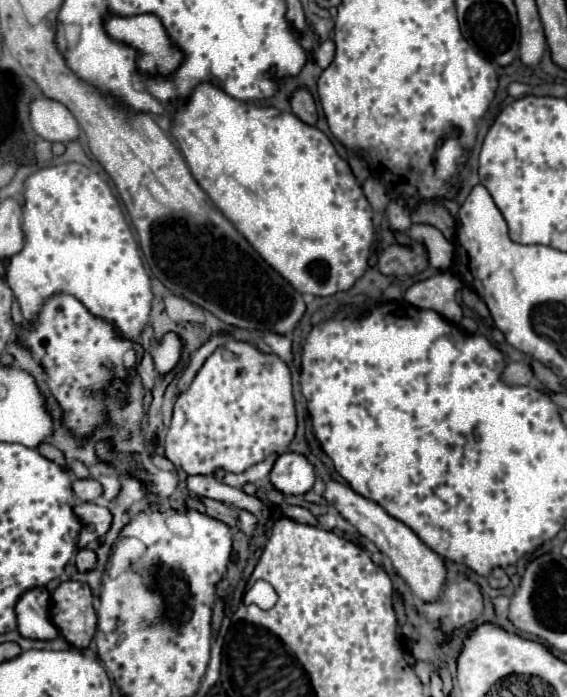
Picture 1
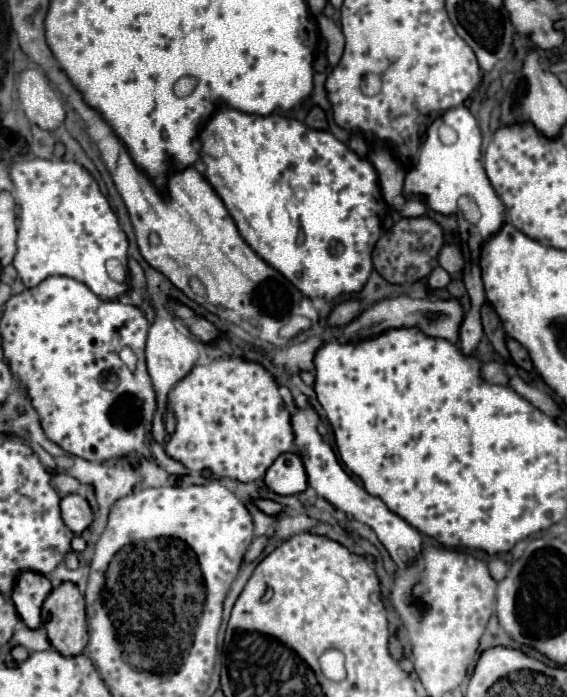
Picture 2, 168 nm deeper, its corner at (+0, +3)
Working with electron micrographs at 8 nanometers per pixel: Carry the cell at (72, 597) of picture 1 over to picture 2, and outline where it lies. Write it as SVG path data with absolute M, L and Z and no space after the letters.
M62 583L50 591L42 605L42 625L54 649L64 655L82 653L88 645L86 605L74 583Z

